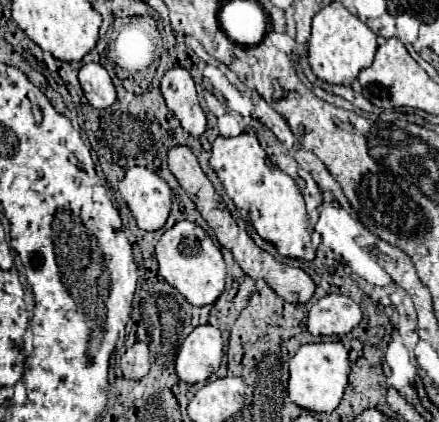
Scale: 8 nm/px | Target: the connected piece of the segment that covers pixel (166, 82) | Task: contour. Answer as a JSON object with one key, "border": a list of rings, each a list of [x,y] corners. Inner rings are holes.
{"border":[[[172,68],[160,82],[166,106],[180,120],[182,128],[192,136],[200,136],[206,130],[206,116],[198,104],[196,86],[186,68]]]}

